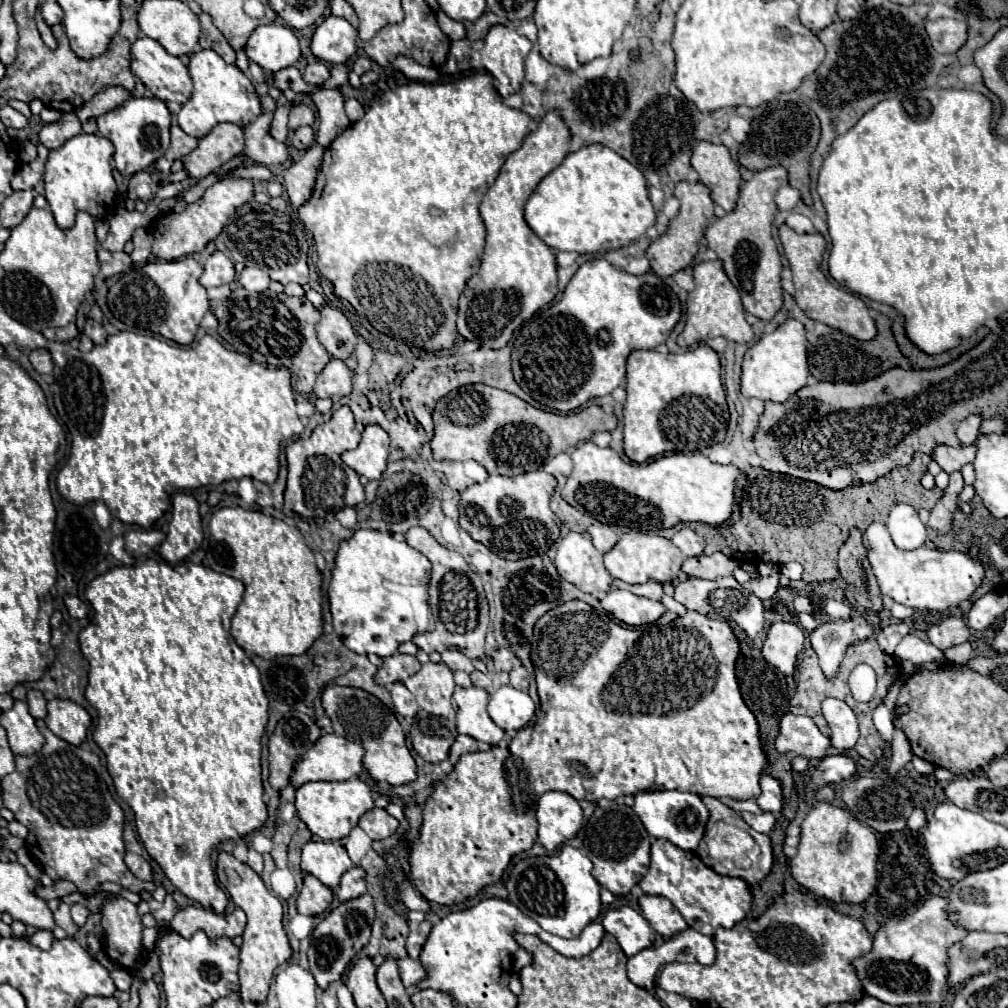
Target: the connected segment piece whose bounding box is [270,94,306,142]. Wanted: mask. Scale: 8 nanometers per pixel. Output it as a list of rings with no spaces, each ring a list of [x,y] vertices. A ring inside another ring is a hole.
[[[298,94],[292,102],[286,102],[286,104],[282,104],[282,106],[276,108],[274,120],[272,120],[272,126],[270,126],[270,134],[272,134],[276,140],[280,140],[280,142],[286,140],[286,134],[288,134],[288,112],[290,112],[290,108],[292,108],[294,104],[300,104],[300,102],[304,100],[304,96],[306,96],[306,94]]]

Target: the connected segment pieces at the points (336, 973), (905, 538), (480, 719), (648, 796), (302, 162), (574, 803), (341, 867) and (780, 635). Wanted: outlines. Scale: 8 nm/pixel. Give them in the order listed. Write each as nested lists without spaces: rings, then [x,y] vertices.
[[[366,892],[358,898],[342,902],[314,928],[308,948],[308,962],[310,962],[310,972],[320,988],[326,988],[330,982],[338,980],[346,970],[346,966],[352,962],[354,954],[358,954],[366,946],[372,922],[374,922],[374,900]]]
[[[896,504],[890,510],[888,530],[900,550],[916,550],[928,540],[926,526],[920,522],[918,512],[908,504]]]
[[[456,688],[452,706],[456,708],[456,728],[460,734],[486,744],[498,744],[504,738],[504,730],[500,730],[486,712],[488,692],[484,688]]]
[[[660,790],[660,792],[638,792],[634,802],[634,812],[642,820],[646,832],[654,838],[664,838],[686,852],[694,852],[704,836],[704,826],[708,820],[708,810],[698,794]]]
[[[312,144],[304,152],[304,156],[284,172],[284,188],[288,192],[292,206],[300,208],[312,196],[322,154],[324,154],[324,148],[320,144]]]
[[[546,792],[538,800],[538,842],[554,852],[566,840],[574,838],[582,828],[582,808],[576,798],[566,792]]]
[[[308,842],[302,848],[302,872],[316,876],[324,886],[336,890],[340,876],[354,864],[338,842]]]
[[[776,622],[768,630],[768,636],[762,646],[762,656],[784,676],[792,676],[802,648],[804,630],[794,622]]]

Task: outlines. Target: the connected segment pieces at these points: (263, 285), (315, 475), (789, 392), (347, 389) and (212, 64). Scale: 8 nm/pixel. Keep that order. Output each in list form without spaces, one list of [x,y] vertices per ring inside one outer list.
[[[244,268],[238,276],[238,282],[250,292],[264,292],[270,284],[270,278],[260,268]]]
[[[340,406],[332,418],[314,428],[308,440],[294,440],[286,446],[288,482],[284,490],[284,508],[304,518],[324,518],[330,512],[338,512],[342,506],[356,506],[364,502],[364,488],[358,474],[348,468],[340,454],[356,448],[360,432],[354,424],[354,414],[348,406]]]
[[[788,318],[774,332],[764,334],[744,354],[742,362],[742,394],[746,398],[760,398],[772,402],[786,402],[800,388],[806,386],[808,368],[808,340],[802,322]]]
[[[332,358],[320,372],[314,388],[318,398],[348,396],[352,392],[352,370],[338,358]]]
[[[200,50],[192,54],[188,70],[194,82],[194,92],[178,114],[178,126],[186,134],[192,134],[194,138],[202,138],[220,122],[248,126],[262,114],[260,98],[252,82],[246,78],[246,74],[238,66],[226,64],[214,50]]]

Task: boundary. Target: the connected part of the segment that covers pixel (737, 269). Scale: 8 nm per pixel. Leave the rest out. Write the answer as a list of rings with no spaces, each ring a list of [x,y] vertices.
[[[772,166],[756,172],[752,180],[742,184],[736,210],[710,224],[706,230],[708,246],[724,262],[724,272],[740,292],[746,312],[754,314],[760,320],[772,320],[774,314],[782,308],[784,300],[782,298],[784,292],[780,286],[782,260],[772,240],[772,222],[774,214],[778,212],[774,196],[778,188],[784,186],[786,182],[788,172],[782,166]]]

